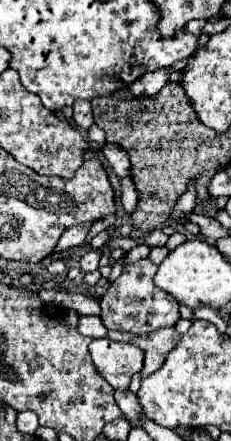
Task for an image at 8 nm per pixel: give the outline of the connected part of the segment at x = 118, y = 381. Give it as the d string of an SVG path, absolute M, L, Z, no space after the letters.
M93 339L89 353L99 375L119 391L129 389L131 377L143 369L143 351L131 343Z

